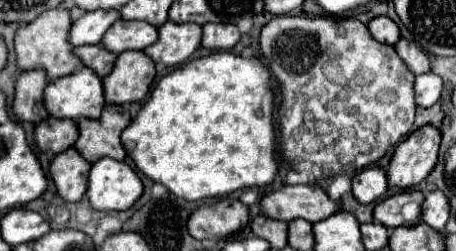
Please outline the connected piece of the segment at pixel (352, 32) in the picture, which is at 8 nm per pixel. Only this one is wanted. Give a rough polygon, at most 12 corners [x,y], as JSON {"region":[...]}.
{"region":[[276,16],[280,148],[334,178],[416,114],[414,74],[366,24]]}

